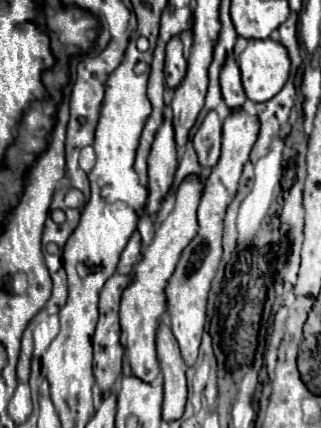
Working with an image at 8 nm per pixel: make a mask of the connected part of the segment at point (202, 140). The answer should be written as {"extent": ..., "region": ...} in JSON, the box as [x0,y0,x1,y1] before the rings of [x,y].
{"extent":[193,111,221,167],"region":[[[215,111],[203,119],[199,131],[193,137],[195,153],[201,167],[215,167],[221,151],[221,119]]]}

